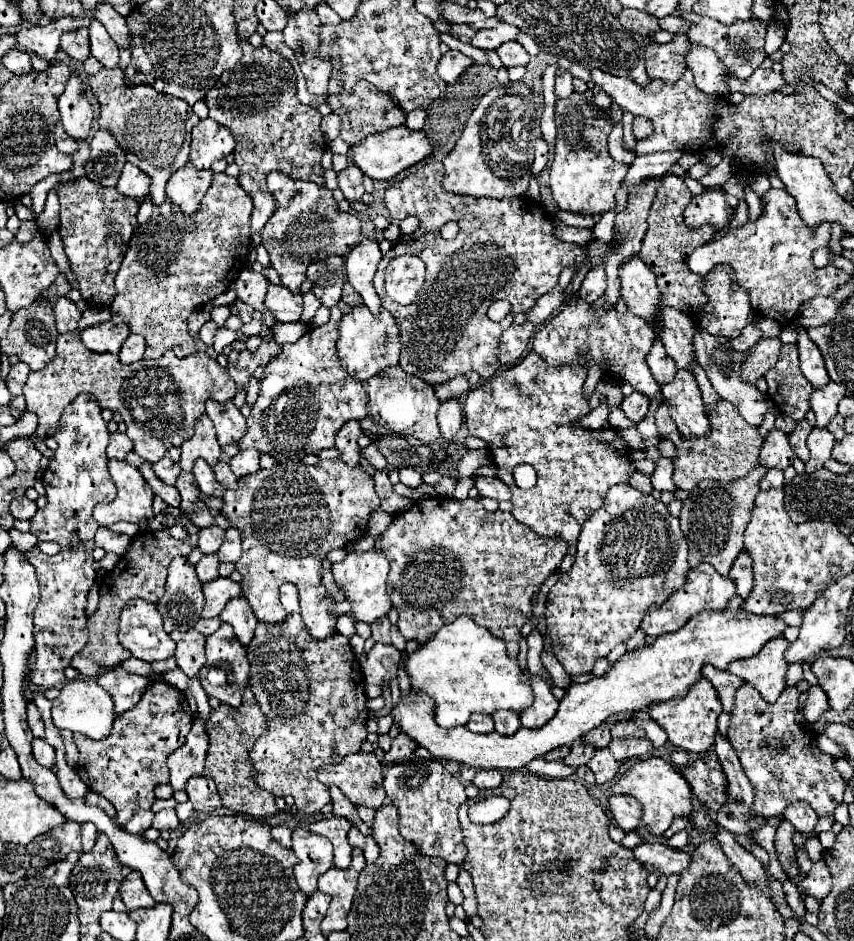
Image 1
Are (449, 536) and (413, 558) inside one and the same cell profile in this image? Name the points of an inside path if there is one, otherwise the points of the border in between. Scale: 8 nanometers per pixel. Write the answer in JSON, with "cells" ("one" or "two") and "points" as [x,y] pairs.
{"cells":"one","points":[[426,538]]}

